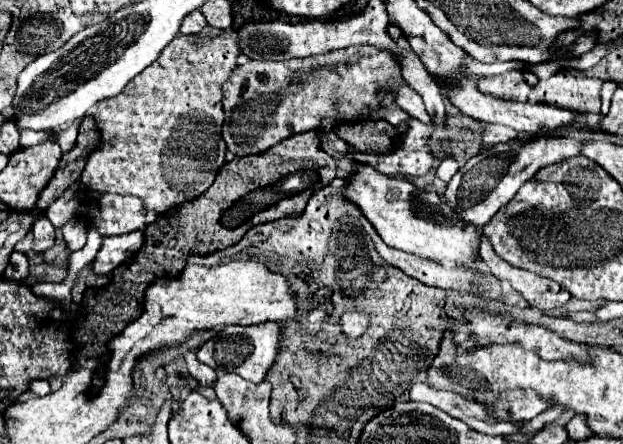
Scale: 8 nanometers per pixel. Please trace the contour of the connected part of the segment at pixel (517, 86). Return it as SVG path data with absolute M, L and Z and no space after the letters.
M518 70L504 72L498 76L486 76L484 80L480 80L478 88L486 96L496 96L498 100L512 100L512 102L528 102L532 90Z

